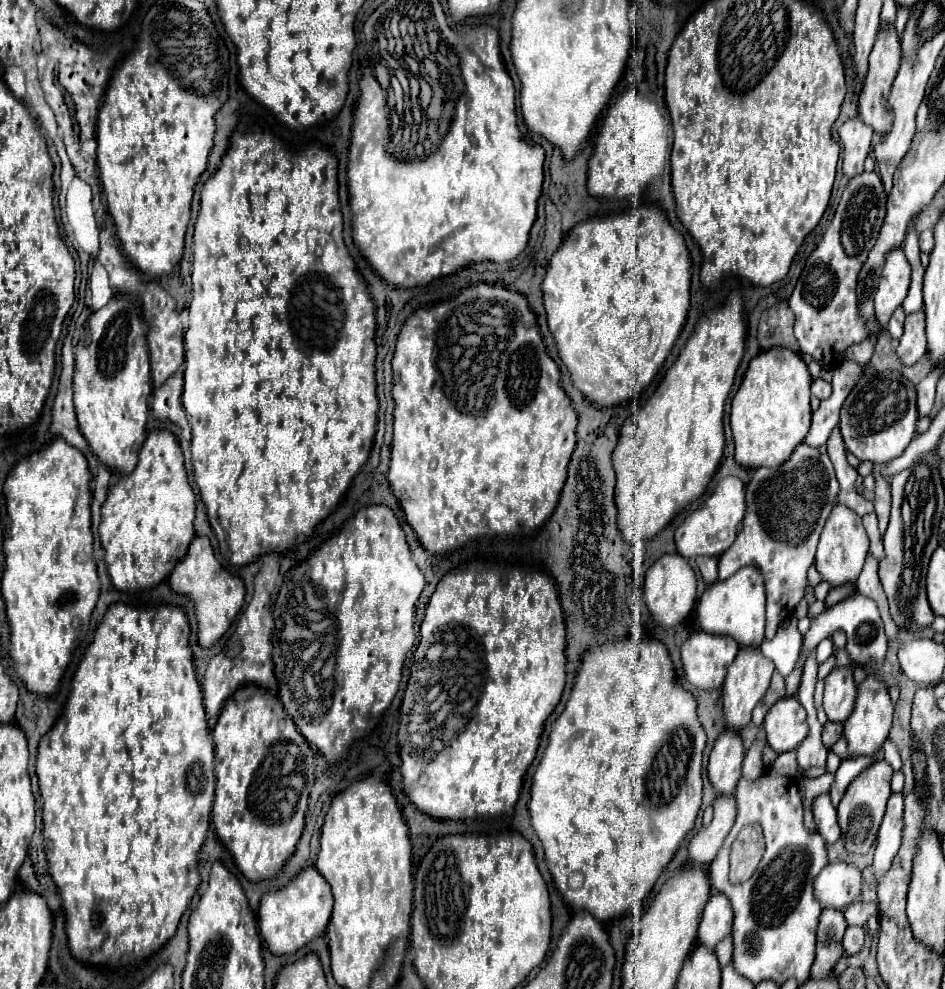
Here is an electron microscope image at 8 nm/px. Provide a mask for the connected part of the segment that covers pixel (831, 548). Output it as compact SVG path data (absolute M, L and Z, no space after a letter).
M836 504L830 518L826 520L816 552L816 568L820 572L820 578L830 586L844 586L848 582L854 584L862 572L866 554L868 554L868 534L862 526L862 518L856 512L848 510L846 506Z

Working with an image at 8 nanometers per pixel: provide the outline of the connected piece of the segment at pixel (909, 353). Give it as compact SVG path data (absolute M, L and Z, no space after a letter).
M924 312L908 314L904 324L904 336L900 338L900 344L896 348L898 358L904 366L916 364L926 354L926 332L924 332Z

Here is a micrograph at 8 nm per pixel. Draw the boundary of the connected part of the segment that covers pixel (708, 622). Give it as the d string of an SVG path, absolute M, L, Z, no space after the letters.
M746 566L728 580L718 580L706 588L698 606L698 622L706 634L730 636L740 648L758 648L764 640L764 620L766 620L766 596L764 578L760 570Z

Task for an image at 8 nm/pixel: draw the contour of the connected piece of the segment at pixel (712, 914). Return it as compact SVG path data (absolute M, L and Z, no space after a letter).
M714 892L704 908L700 928L698 928L698 942L708 946L710 950L732 932L732 906L728 898L720 892Z

